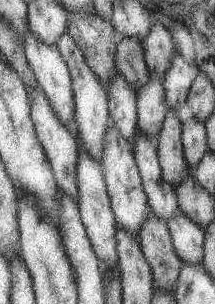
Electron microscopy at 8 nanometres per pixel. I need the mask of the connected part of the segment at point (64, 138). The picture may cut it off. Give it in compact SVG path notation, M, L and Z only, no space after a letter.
M37 85L35 89L28 89L28 95L31 103L31 117L33 117L34 120L39 141L41 141L43 149L45 149L47 157L50 159L56 179L58 180L58 185L67 195L75 197L77 203L79 203L81 195L79 195L79 183L77 183L77 161L79 161L77 139L73 136L73 133L69 131L69 128L61 123L59 115L55 115L53 105L51 105L49 97L45 95L45 91L43 91L40 85Z

